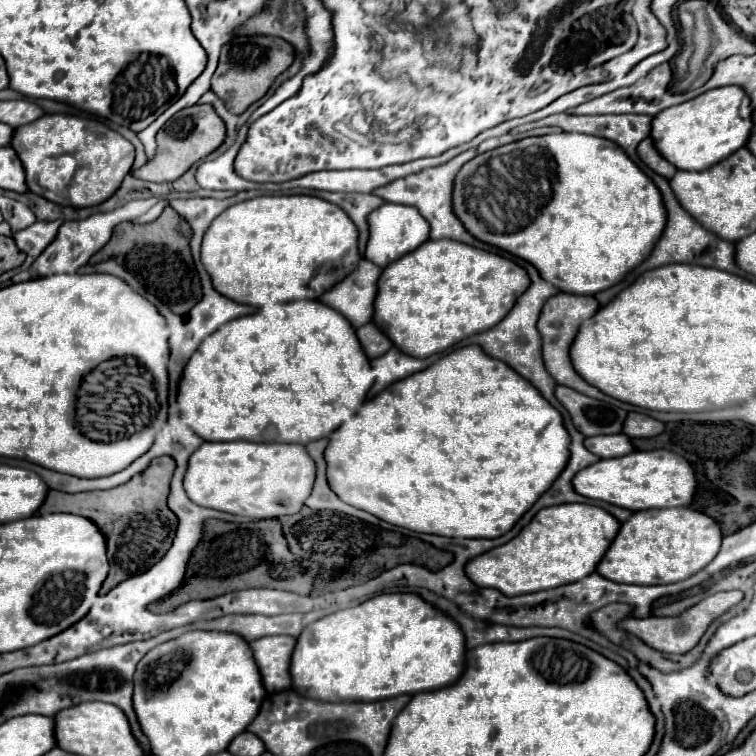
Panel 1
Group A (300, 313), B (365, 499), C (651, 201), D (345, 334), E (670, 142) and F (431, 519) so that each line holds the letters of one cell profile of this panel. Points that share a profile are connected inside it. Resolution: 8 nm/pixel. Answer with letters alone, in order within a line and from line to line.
A D
B F
C
E

